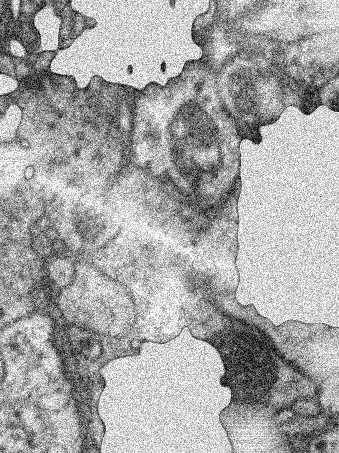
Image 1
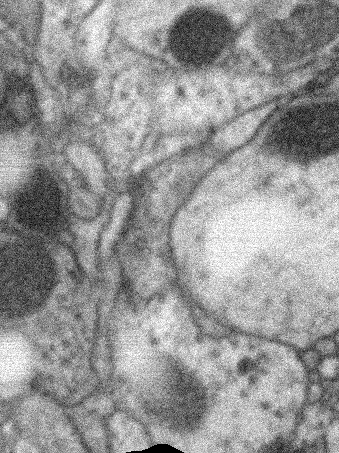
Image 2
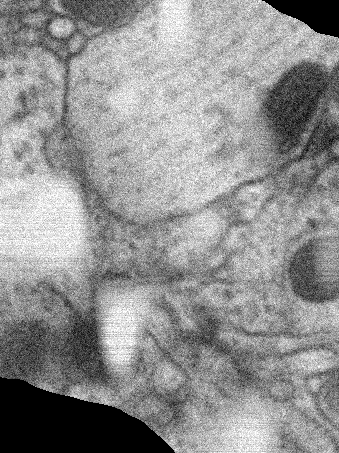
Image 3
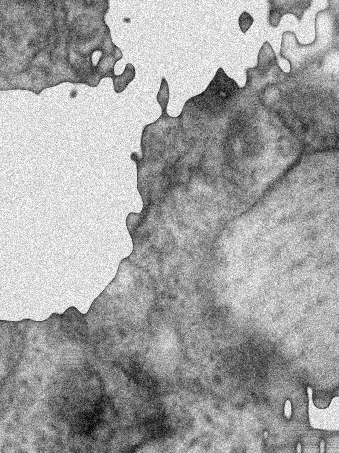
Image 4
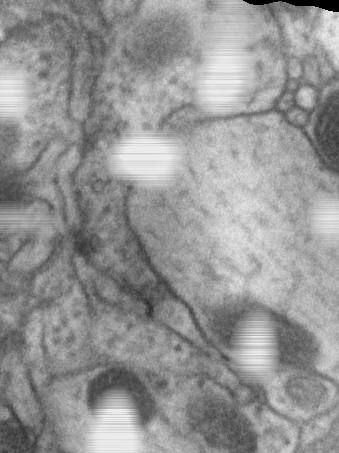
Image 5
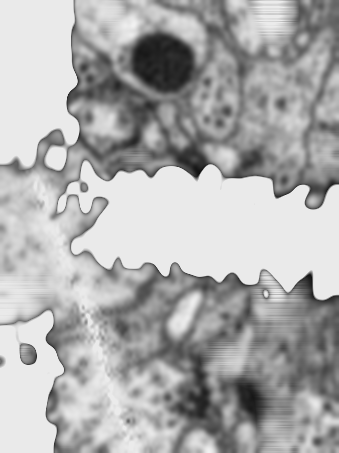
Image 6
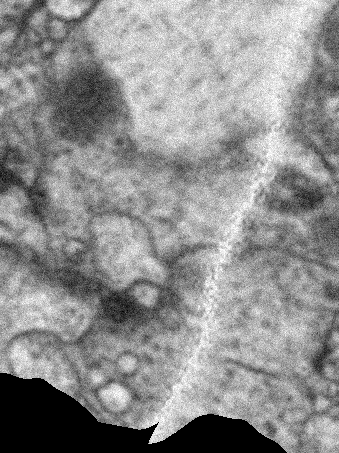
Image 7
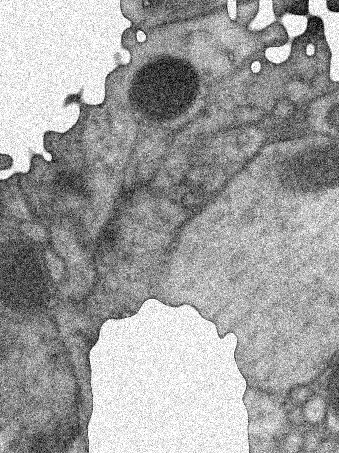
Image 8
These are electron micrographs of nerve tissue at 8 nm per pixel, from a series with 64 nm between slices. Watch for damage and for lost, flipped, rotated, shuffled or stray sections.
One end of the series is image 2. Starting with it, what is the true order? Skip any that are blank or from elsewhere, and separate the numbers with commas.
2, 5, 3, 8, 6, 4, 7, 1

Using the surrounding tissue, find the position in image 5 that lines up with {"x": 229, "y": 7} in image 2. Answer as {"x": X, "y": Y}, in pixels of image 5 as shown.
{"x": 144, "y": 435}

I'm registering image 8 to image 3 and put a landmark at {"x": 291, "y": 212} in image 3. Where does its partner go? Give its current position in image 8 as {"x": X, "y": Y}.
{"x": 207, "y": 136}

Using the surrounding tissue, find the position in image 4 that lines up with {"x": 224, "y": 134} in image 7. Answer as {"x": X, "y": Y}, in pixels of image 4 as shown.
{"x": 258, "y": 222}

